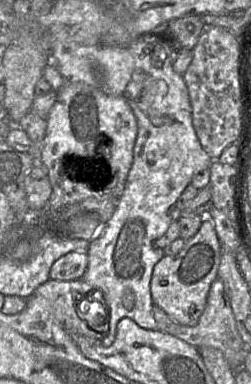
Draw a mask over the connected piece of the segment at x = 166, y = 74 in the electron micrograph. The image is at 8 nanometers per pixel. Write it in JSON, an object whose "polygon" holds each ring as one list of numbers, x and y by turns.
{"polygon":[[144,34,124,47,98,44,69,49,62,42,54,41,54,45,51,45,50,61,55,64,65,80,83,82,108,95,124,98,137,119,133,163,125,188,114,214,89,243,88,266,82,277,82,281,91,287,91,291,101,292,104,302,101,307,100,295,90,293,82,299,88,302,95,298,85,304,85,313,89,316,89,308,100,307,97,310,100,311,100,316,105,318,103,310,109,309,109,332,101,340,102,345,107,347,114,342,117,324,123,318,132,319,143,329,158,330,152,313,150,284,153,269,165,254,163,249,155,247,155,241,163,236,171,222,178,218,180,195,191,184,193,176,204,167,209,168,214,160,202,148,193,128,192,107,183,76,173,70,169,56,166,55,163,60,163,46,157,35]]}

